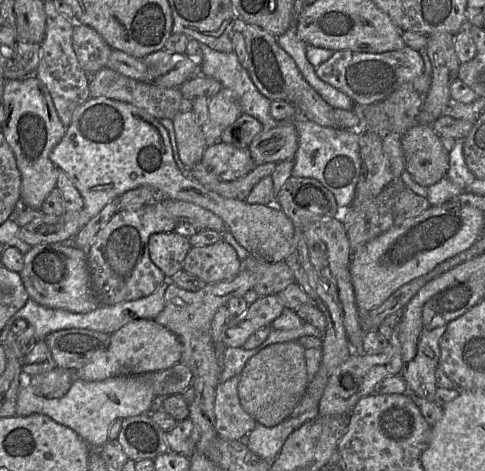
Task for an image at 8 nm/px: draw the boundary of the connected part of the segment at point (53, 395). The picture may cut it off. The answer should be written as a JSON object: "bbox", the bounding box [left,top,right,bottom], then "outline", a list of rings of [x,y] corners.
{"bbox":[16,370,165,449],"outline":[[[53,370],[26,377],[21,373],[21,388],[16,404],[17,416],[43,414],[76,432],[91,448],[100,449],[109,442],[108,430],[115,420],[160,410],[165,397],[156,397],[150,378],[125,375],[103,381],[79,379],[75,370]]]}

